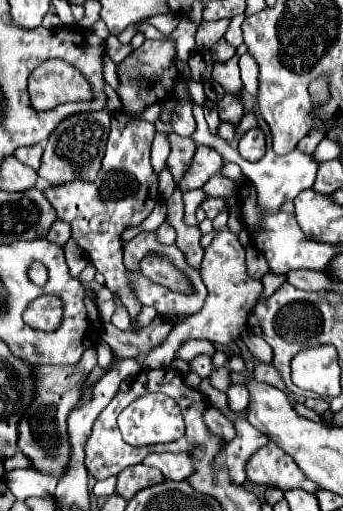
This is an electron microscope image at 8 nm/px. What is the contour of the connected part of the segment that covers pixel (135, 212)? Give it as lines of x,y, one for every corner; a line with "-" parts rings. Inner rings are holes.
115,112
111,116
111,132
103,158
103,166
95,182
75,180
63,184
59,188
45,188
47,198
51,200
57,216
67,220
73,228
73,238
77,244
89,254
89,260
95,268
105,276
105,286
111,292
117,292
125,308
129,310
131,324
137,324
137,316
141,312
141,302
137,302
131,292
131,284
127,278
127,268
123,264
123,240
121,234
125,228
141,226
143,220
153,212
159,202
157,190
157,174
151,166
149,154
155,138
155,126
145,120
133,120
123,112

